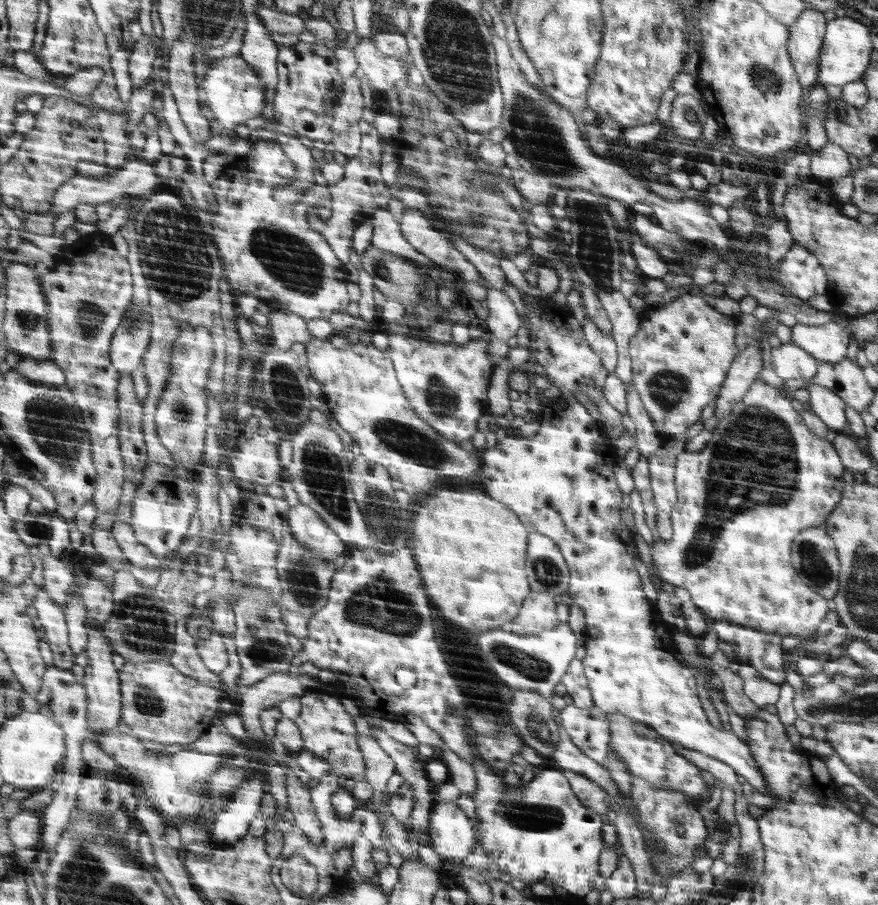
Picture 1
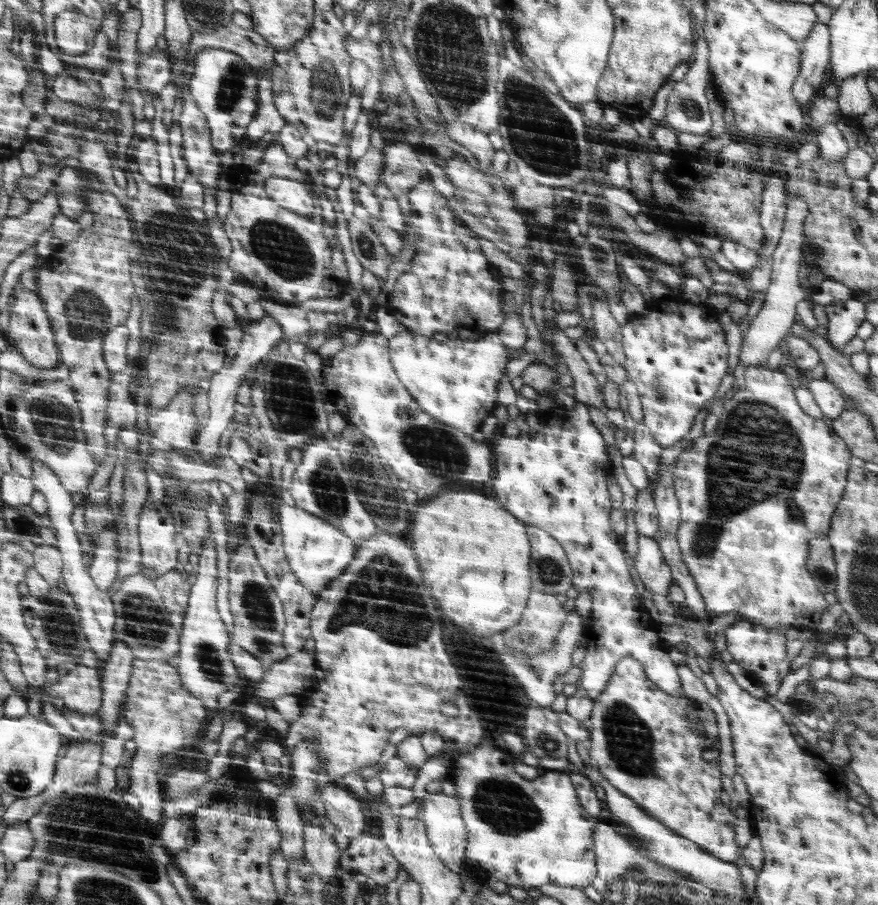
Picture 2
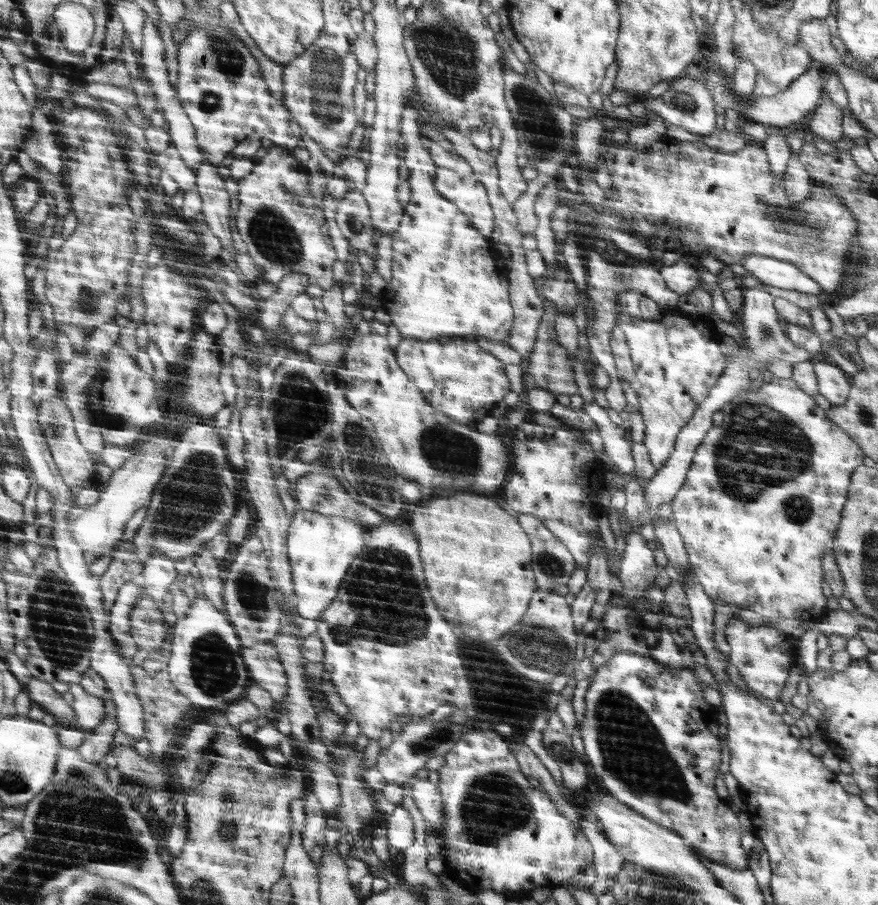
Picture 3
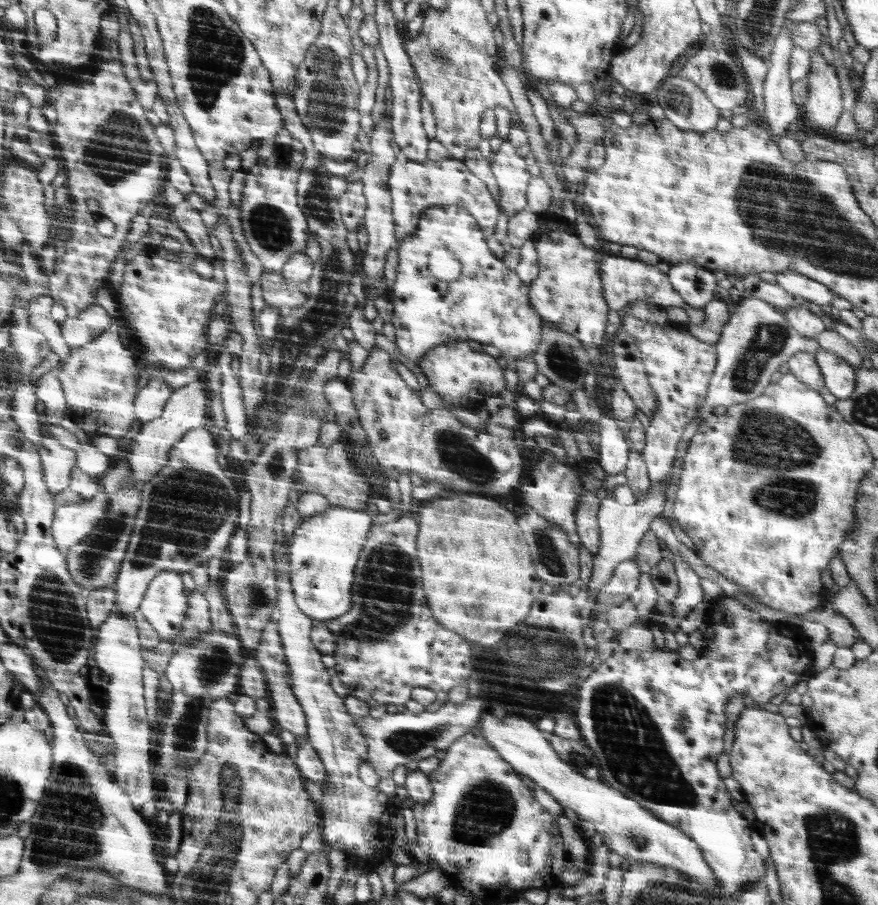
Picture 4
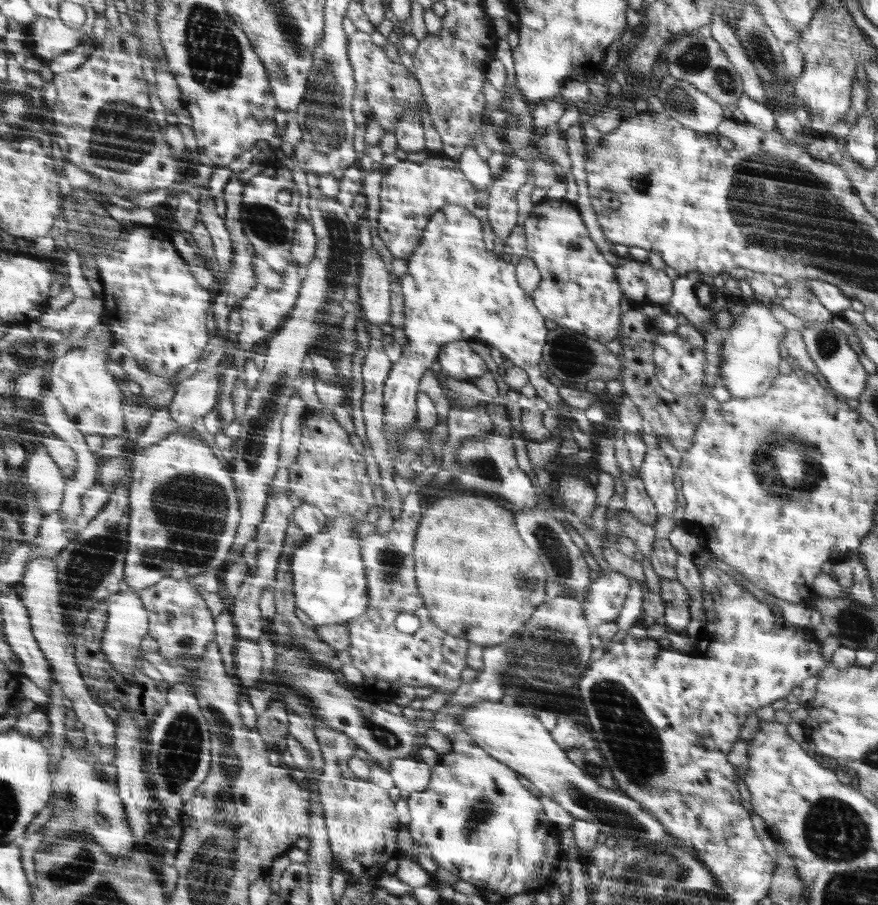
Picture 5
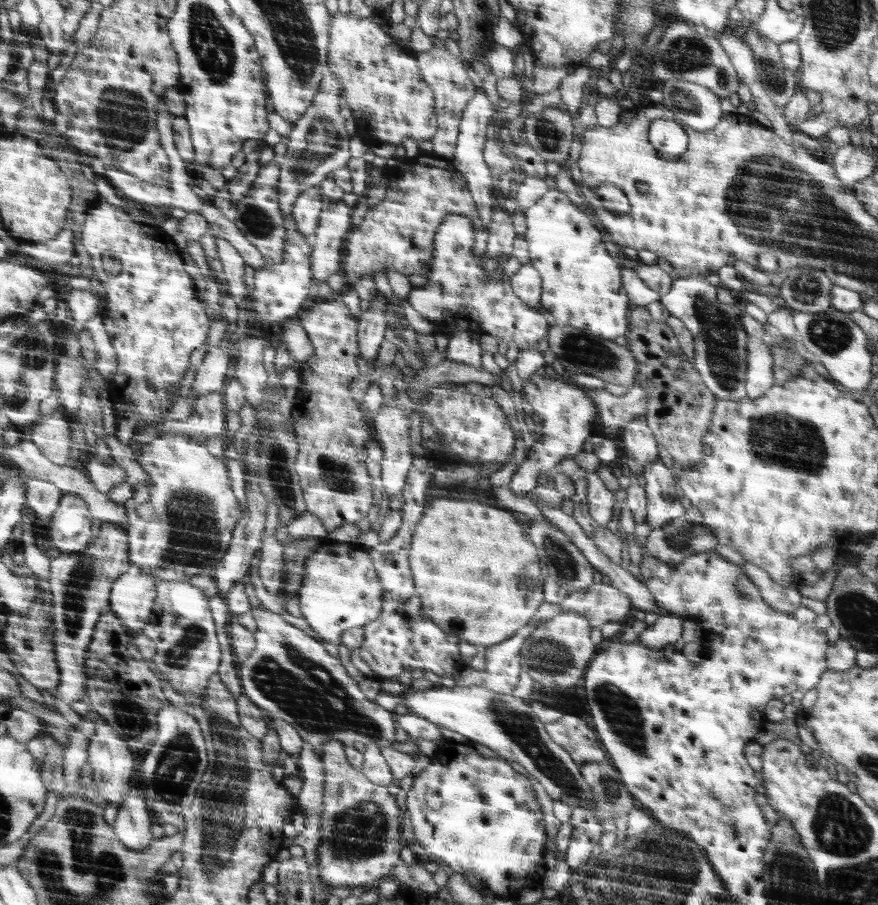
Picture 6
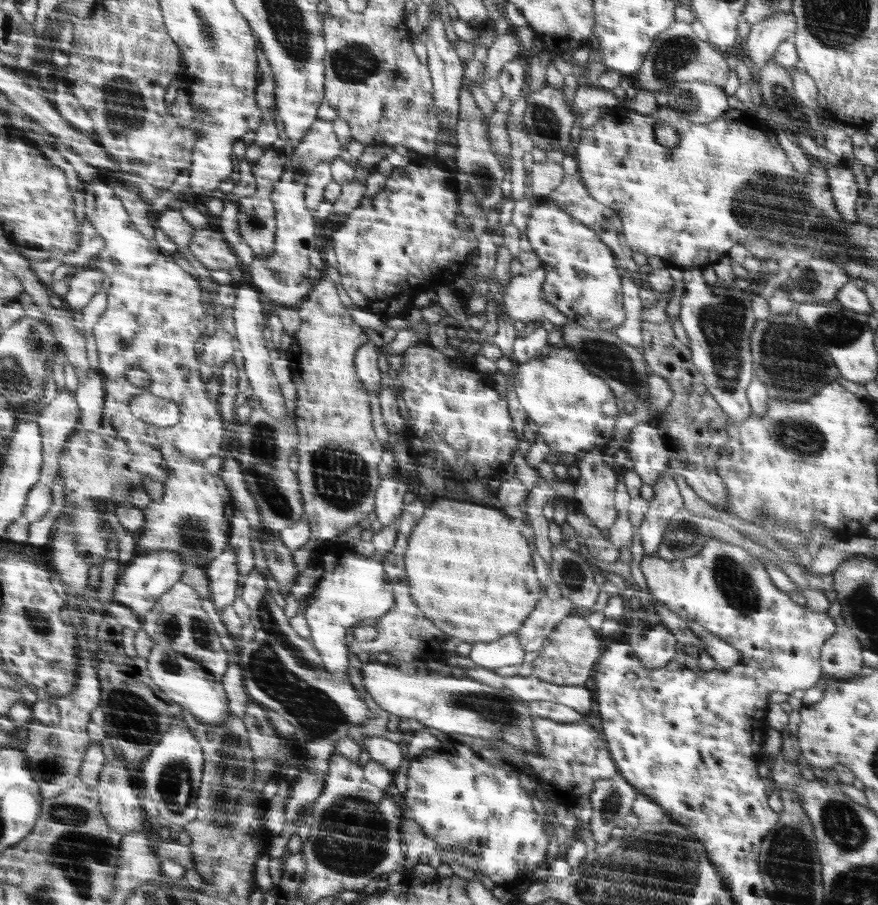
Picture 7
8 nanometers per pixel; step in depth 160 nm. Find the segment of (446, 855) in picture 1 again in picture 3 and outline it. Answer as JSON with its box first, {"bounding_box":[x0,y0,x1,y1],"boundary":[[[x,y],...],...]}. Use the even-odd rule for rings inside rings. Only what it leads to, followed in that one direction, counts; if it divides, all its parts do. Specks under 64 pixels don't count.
{"bounding_box":[408,778,443,831],"boundary":[[[415,778],[408,789],[411,793],[416,808],[419,808],[428,831],[437,830],[443,825],[443,798],[437,785],[429,780]]]}

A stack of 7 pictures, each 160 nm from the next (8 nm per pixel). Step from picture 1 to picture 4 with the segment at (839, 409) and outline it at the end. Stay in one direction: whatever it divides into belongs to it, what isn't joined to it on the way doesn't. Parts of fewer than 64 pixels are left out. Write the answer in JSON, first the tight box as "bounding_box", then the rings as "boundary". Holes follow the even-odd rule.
{"bounding_box":[813,346,854,399],"boundary":[[[819,346],[814,356],[813,366],[822,374],[825,387],[837,399],[850,399],[854,393],[854,367],[849,362],[844,362],[835,352],[830,352]]]}

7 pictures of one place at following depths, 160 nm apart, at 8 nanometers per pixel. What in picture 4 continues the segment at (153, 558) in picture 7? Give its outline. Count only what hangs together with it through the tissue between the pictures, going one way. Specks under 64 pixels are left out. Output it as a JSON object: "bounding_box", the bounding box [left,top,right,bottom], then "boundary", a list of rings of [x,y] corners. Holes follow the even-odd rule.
{"bounding_box":[95,610,158,808],"boundary":[[[116,610],[114,614],[110,616],[110,620],[100,627],[100,642],[96,644],[95,656],[101,669],[104,673],[111,677],[109,682],[108,691],[110,702],[108,706],[108,712],[104,720],[110,735],[115,738],[117,744],[118,756],[115,754],[115,764],[118,764],[113,770],[114,775],[119,780],[119,783],[123,786],[125,791],[129,793],[131,803],[134,808],[141,808],[143,804],[146,804],[148,800],[154,800],[158,796],[152,779],[152,764],[150,763],[150,756],[153,753],[154,746],[150,742],[150,738],[153,738],[152,728],[148,725],[148,717],[146,716],[146,706],[144,706],[144,696],[142,696],[142,656],[140,656],[140,642],[138,642],[138,632],[136,632],[136,626],[130,624],[130,614],[124,616],[124,614],[118,614]]]}

